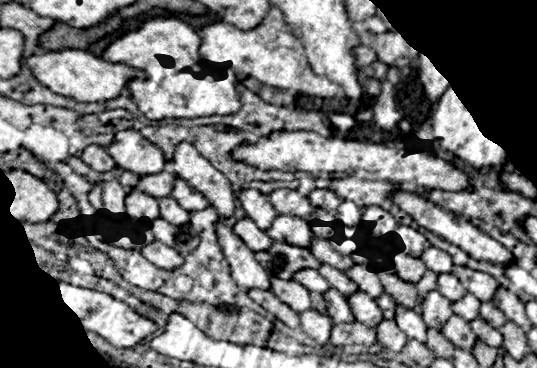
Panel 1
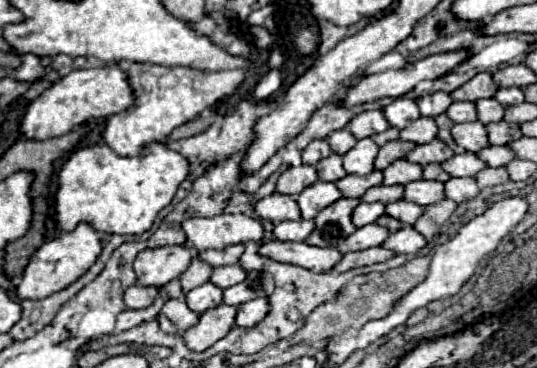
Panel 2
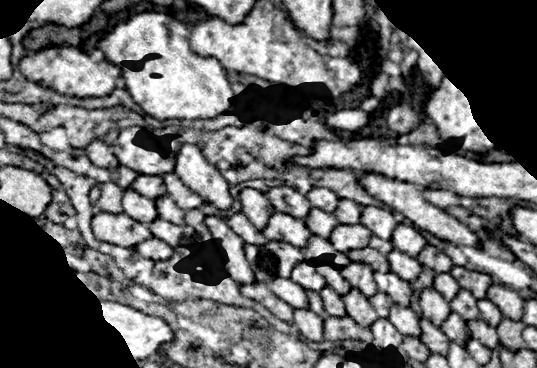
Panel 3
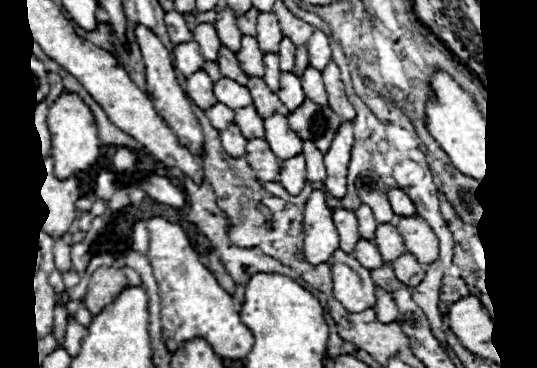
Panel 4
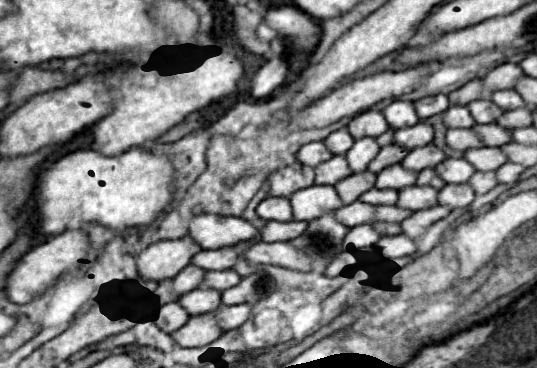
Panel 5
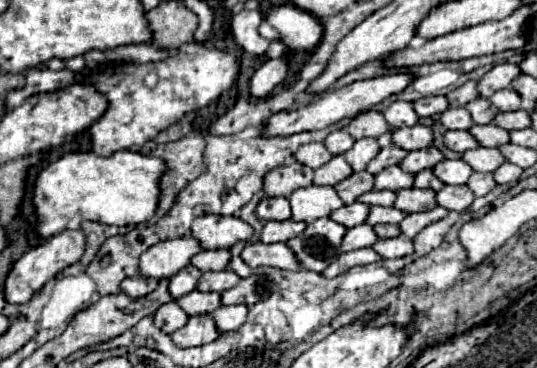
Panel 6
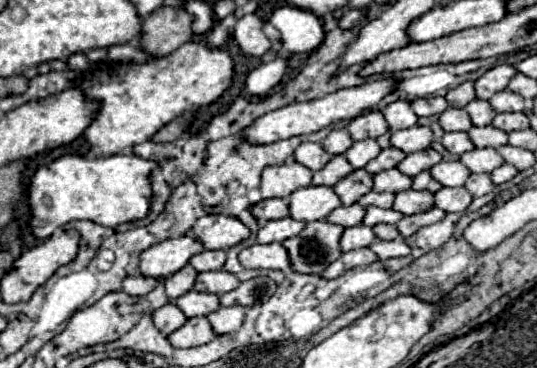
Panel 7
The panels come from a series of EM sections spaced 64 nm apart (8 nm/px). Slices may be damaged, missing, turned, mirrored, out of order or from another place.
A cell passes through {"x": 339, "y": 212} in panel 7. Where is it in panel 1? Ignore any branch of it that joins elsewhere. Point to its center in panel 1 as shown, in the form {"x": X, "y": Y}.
{"x": 310, "y": 279}

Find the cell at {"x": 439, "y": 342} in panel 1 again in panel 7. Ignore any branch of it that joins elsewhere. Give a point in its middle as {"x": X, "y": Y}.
{"x": 479, "y": 161}

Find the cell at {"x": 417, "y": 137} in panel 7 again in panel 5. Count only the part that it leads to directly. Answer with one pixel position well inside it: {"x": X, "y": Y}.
{"x": 411, "y": 138}

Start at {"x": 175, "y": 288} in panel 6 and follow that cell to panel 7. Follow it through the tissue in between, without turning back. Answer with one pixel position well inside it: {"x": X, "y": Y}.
{"x": 179, "y": 284}

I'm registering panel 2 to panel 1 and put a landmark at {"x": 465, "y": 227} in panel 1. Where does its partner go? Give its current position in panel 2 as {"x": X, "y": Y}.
{"x": 427, "y": 60}

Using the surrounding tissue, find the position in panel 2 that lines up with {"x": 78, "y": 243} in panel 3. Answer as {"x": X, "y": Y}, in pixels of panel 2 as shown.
{"x": 192, "y": 367}

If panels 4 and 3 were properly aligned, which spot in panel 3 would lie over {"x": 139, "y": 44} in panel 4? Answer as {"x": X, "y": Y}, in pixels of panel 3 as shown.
{"x": 455, "y": 223}

